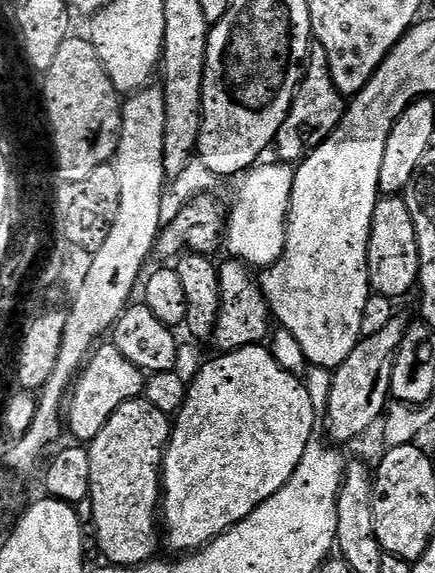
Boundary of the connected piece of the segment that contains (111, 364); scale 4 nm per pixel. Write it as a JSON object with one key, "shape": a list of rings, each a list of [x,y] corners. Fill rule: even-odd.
{"shape":[[[111,342],[101,343],[89,356],[70,392],[70,401],[66,406],[66,428],[72,431],[71,439],[91,442],[98,438],[102,426],[106,426],[118,406],[143,397],[145,379],[146,373],[126,359]]]}

